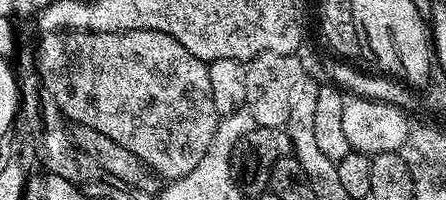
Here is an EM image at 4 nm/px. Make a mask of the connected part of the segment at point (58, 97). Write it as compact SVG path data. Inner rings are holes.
M124 31L123 33L45 33L41 36L42 42L38 45L38 70L36 70L36 76L42 83L42 88L46 90L47 94L58 105L58 111L66 118L67 122L75 125L83 125L84 127L93 127L95 131L100 131L104 135L108 135L108 139L114 140L116 143L120 143L120 147L128 147L128 151L132 151L132 155L136 155L136 159L140 159L150 168L154 173L158 174L162 179L175 179L188 175L190 171L200 159L203 159L205 152L208 151L209 144L212 143L213 136L216 135L218 123L220 120L220 114L216 111L216 103L212 97L212 79L210 78L209 64L200 59L196 59L196 55L192 55L192 51L188 51L188 47L180 47L180 43L176 39L172 39L172 35L164 35L160 31Z

